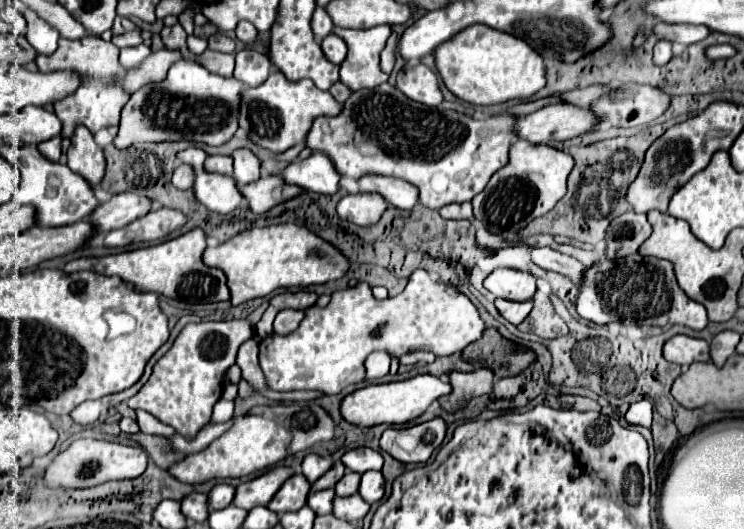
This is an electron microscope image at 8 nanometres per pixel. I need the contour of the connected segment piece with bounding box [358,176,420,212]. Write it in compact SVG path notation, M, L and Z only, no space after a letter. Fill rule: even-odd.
M362 176L358 180L360 190L362 192L376 192L380 196L384 196L384 200L388 204L392 204L394 208L400 210L412 210L414 206L418 206L418 188L414 188L410 182L406 180L398 180L398 178L386 178L386 176Z

